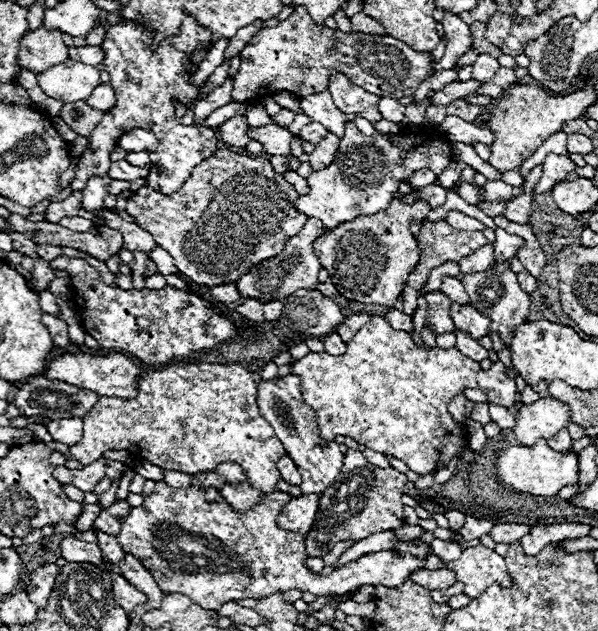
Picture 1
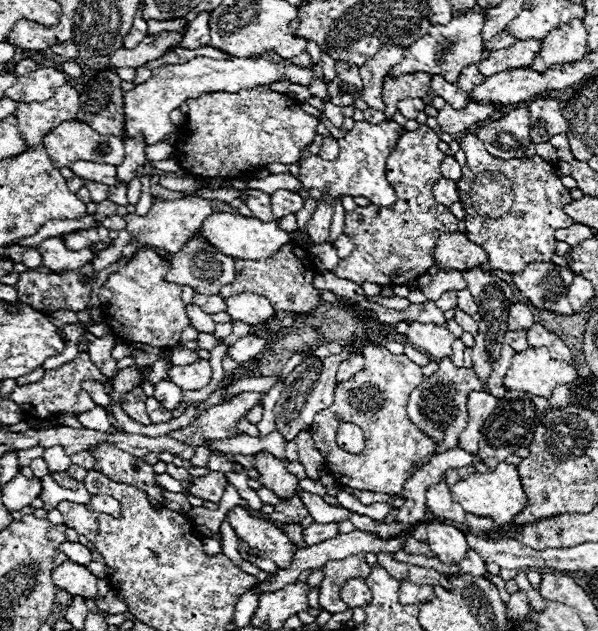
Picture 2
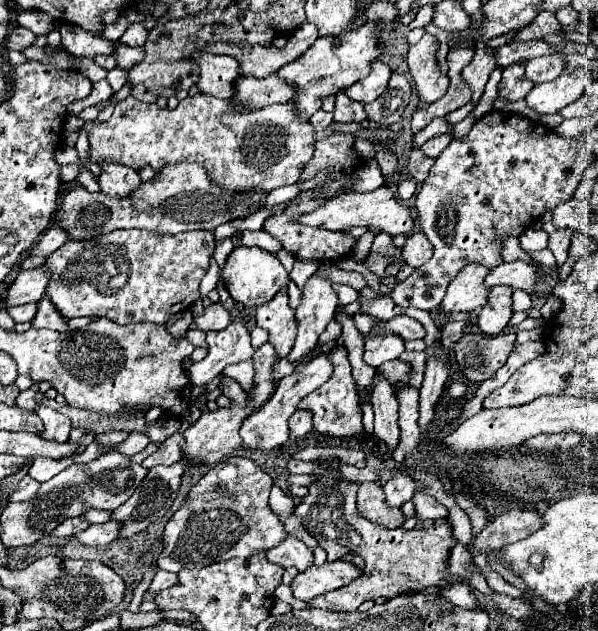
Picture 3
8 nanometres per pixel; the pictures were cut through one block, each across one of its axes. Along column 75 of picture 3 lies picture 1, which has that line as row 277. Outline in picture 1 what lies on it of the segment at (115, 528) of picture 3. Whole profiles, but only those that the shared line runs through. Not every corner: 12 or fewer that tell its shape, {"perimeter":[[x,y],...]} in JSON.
{"perimeter":[[496,216],[494,224],[520,236],[524,244],[518,258],[534,278],[546,266],[546,254],[540,248],[530,224],[510,222]]}

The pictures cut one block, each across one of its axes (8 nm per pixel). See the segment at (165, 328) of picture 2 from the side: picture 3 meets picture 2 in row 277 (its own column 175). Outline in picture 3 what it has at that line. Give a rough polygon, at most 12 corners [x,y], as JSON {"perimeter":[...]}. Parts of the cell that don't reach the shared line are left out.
{"perimeter":[[128,96],[84,122],[94,164],[196,162],[236,194],[298,182],[314,128],[290,104]]}

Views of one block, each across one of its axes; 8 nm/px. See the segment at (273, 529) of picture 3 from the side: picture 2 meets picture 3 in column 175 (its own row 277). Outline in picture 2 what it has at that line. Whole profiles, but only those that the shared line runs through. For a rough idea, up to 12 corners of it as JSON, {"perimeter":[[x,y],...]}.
{"perimeter":[[532,262],[514,274],[528,306],[574,314],[568,302],[572,272]]}

